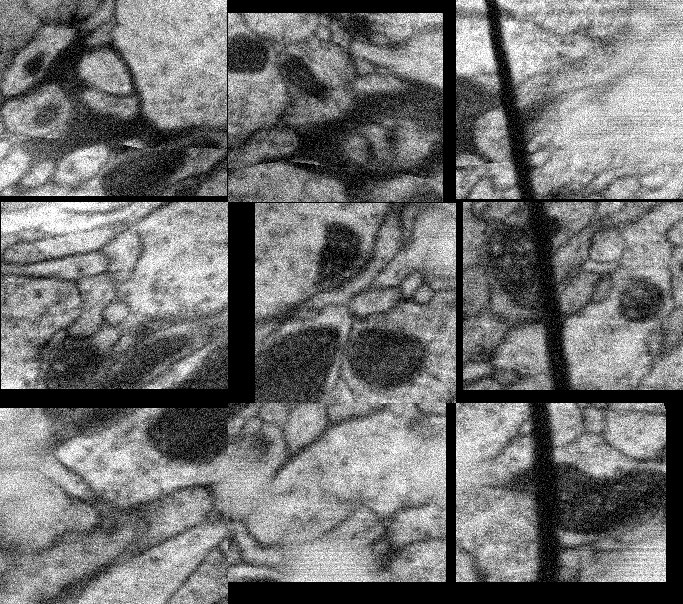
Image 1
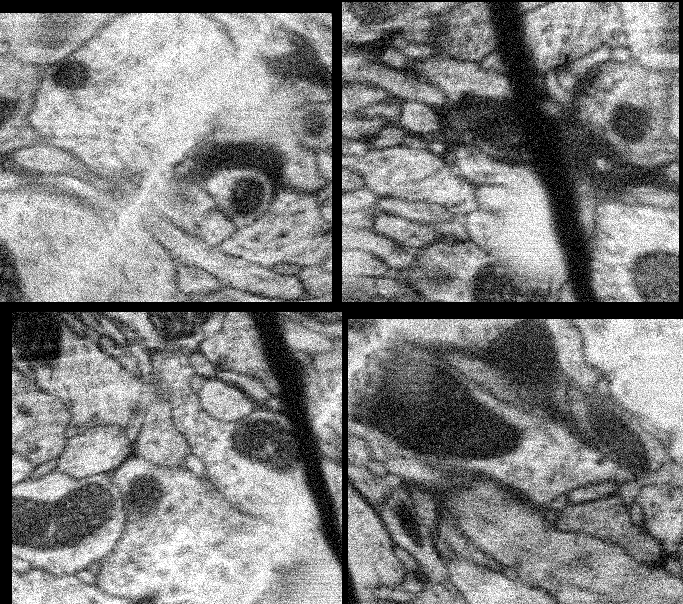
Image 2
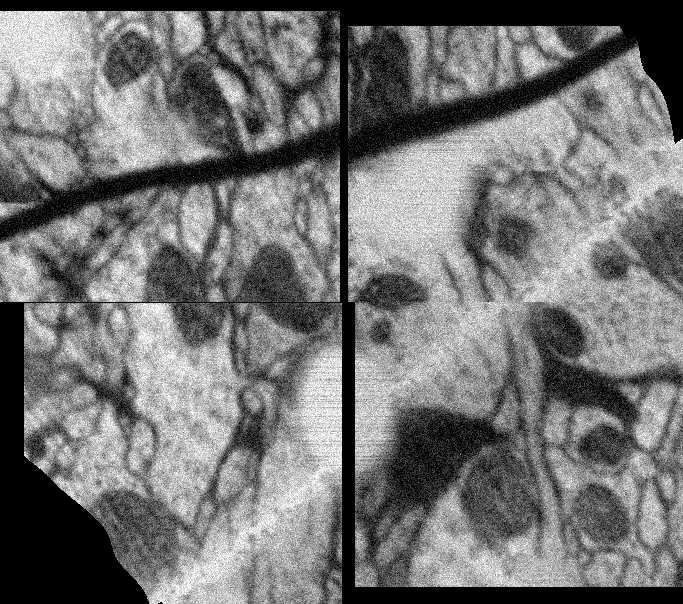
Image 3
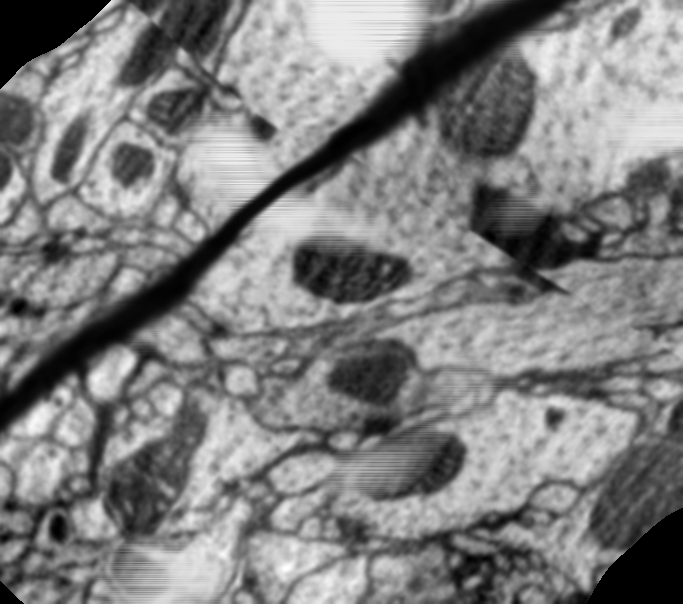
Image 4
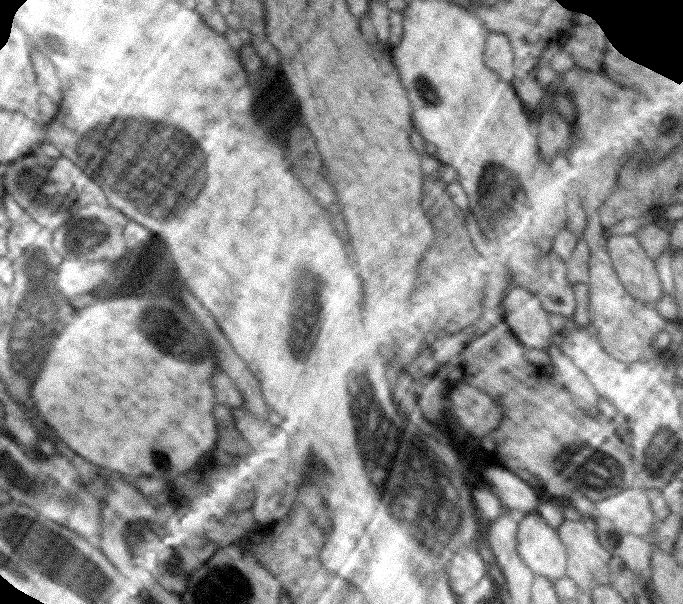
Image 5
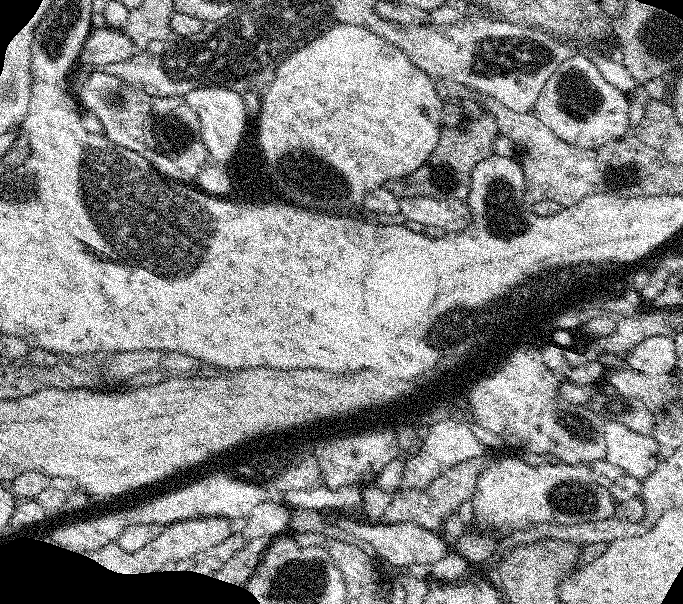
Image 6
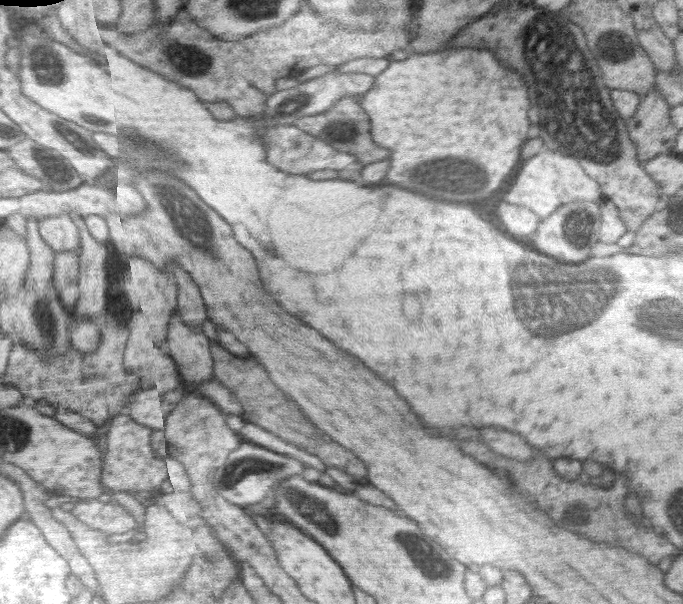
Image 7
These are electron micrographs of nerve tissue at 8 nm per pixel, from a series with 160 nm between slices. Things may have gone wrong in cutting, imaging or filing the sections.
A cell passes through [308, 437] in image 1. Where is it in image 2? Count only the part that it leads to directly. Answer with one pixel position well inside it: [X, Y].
[375, 490]

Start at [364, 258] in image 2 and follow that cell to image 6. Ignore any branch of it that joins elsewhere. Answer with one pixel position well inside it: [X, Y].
[636, 455]

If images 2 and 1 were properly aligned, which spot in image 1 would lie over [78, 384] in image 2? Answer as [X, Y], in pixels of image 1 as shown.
[612, 361]

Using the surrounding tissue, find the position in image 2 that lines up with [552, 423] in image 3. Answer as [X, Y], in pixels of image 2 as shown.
[200, 234]

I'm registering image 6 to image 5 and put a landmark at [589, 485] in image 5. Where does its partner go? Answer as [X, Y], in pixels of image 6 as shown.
[581, 404]

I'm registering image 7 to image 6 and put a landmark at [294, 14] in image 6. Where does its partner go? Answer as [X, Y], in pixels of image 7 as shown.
[555, 44]

